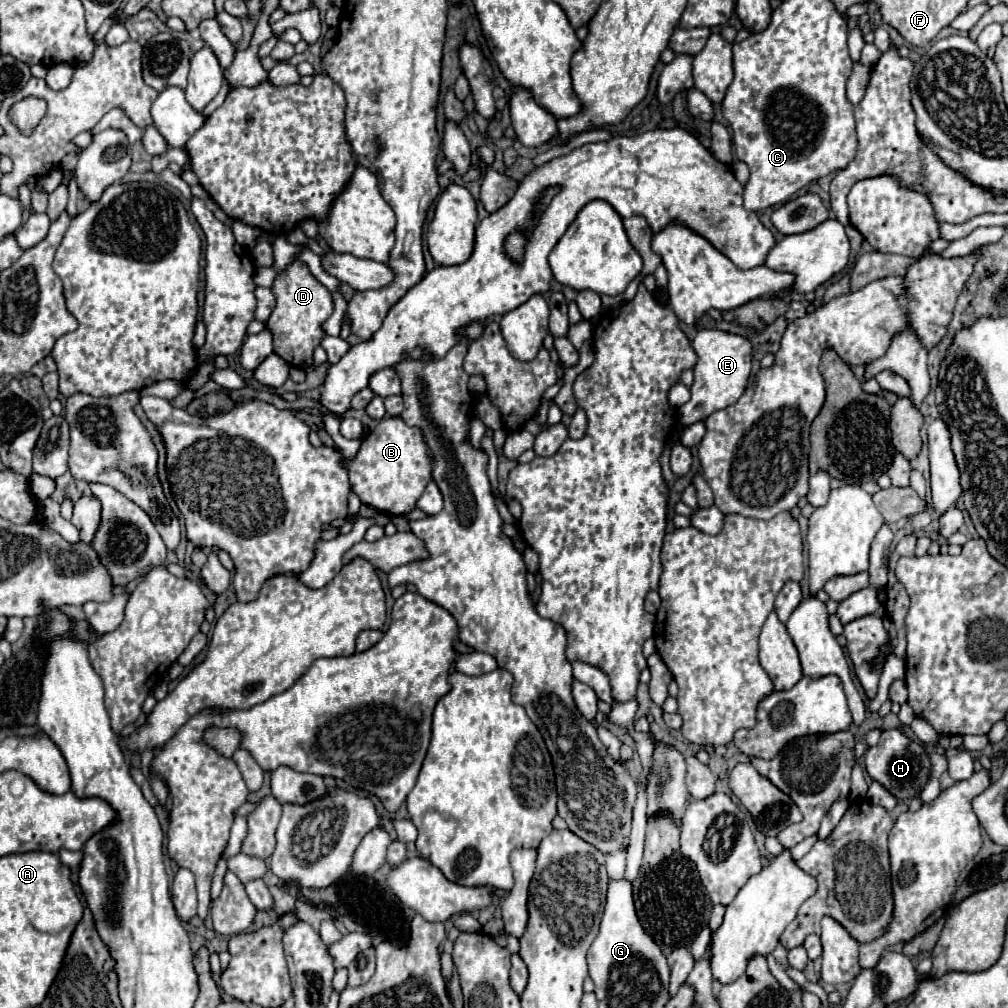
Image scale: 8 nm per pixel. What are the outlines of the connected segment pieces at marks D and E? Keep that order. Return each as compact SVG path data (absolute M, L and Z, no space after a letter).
M292 261L292 267L286 267L280 275L276 275L272 291L276 295L276 309L272 311L266 329L272 333L274 353L292 367L312 365L312 353L324 337L322 323L334 311L330 291L310 273L308 265L300 261Z
M702 329L692 341L692 349L698 361L694 365L694 383L690 385L692 397L678 409L682 425L704 421L714 411L734 405L744 393L744 387L748 385L752 371L752 345L740 335L730 335L718 329Z

